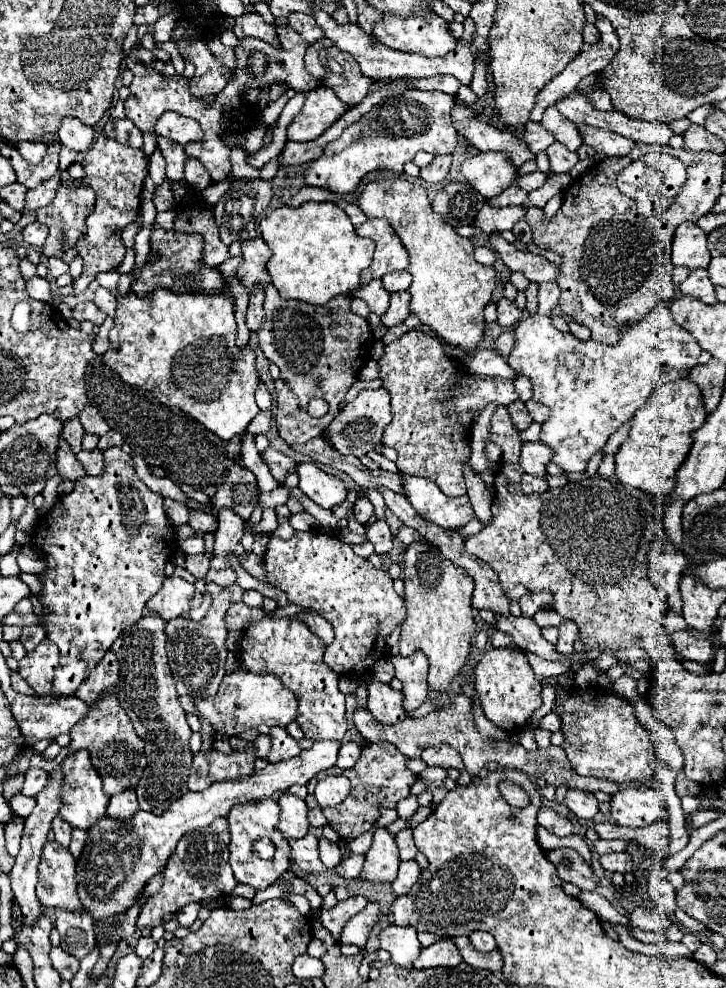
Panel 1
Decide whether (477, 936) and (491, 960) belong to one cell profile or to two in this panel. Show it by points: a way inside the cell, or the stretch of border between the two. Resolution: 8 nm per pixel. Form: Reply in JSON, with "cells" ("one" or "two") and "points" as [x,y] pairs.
{"cells":"two","points":[[469,936],[470,943],[478,951],[490,952],[497,948]]}

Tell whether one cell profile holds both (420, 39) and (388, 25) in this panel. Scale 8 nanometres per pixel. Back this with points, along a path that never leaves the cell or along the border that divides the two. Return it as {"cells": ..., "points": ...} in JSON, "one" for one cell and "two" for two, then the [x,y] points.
{"cells":"one","points":[[408,37]]}

